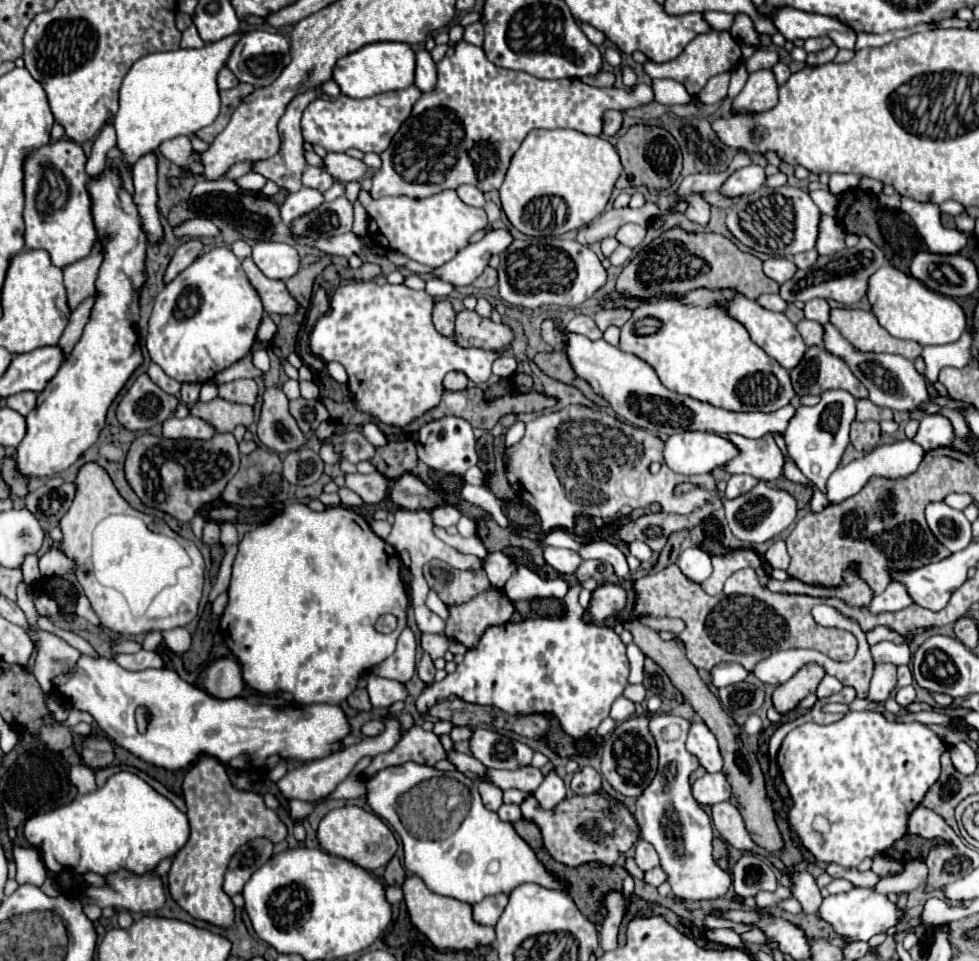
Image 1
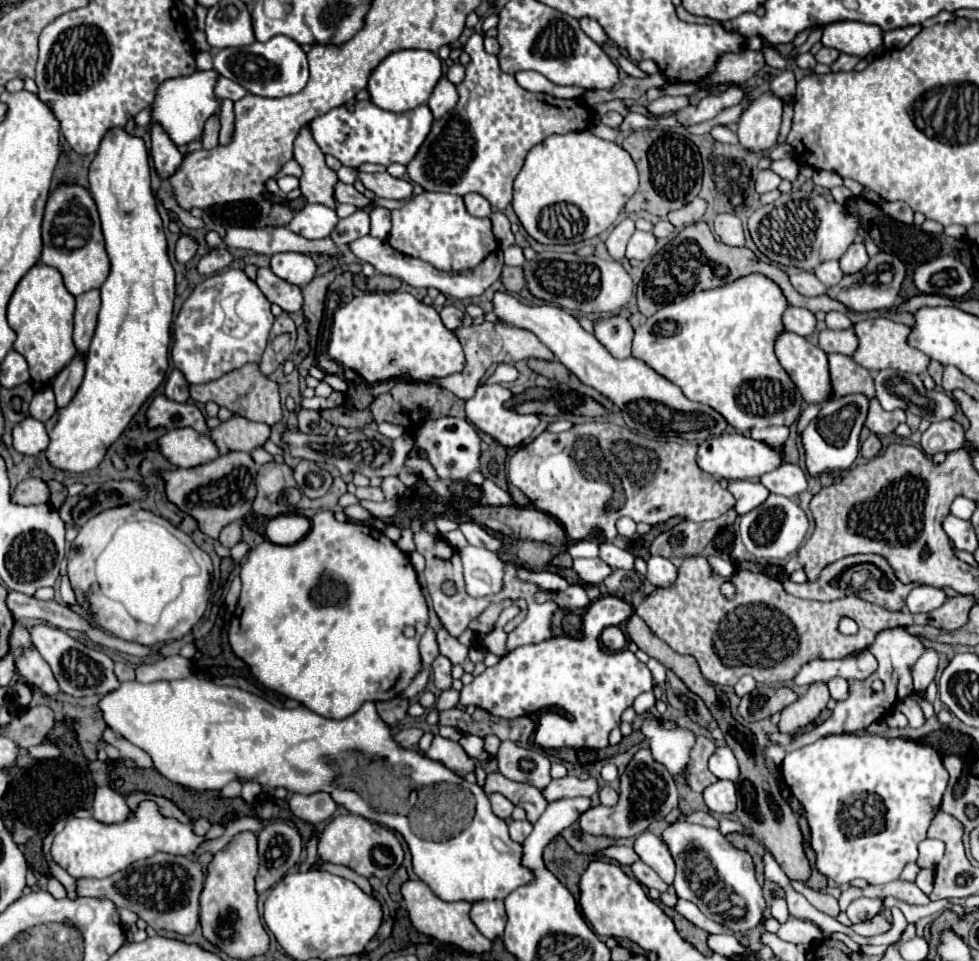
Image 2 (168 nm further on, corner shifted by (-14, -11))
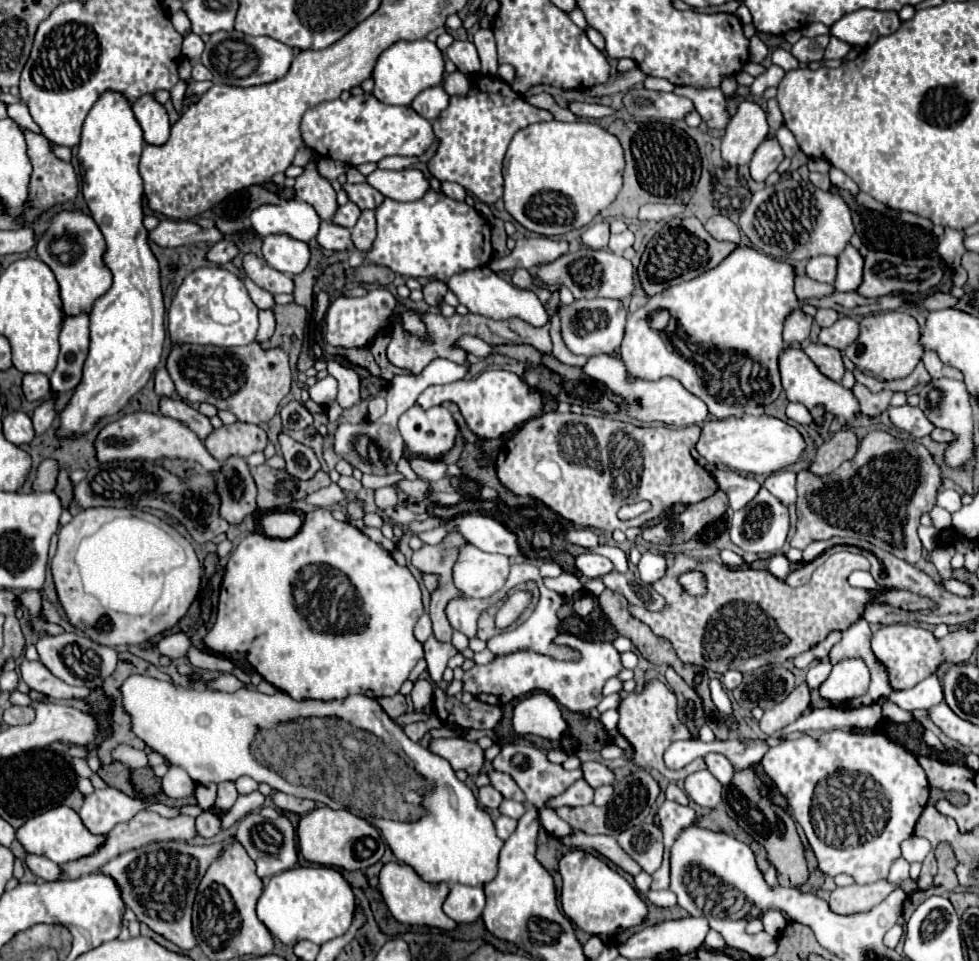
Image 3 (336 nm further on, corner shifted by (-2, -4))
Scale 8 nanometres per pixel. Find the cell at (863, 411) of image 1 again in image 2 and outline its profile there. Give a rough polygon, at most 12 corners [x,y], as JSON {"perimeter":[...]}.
{"perimeter":[[871,399],[865,425],[877,435],[905,421],[903,409],[885,411]]}

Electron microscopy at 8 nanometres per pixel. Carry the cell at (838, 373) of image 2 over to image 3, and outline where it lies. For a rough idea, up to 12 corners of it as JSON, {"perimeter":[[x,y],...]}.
{"perimeter":[[809,344],[805,354],[827,378],[841,382],[845,374],[841,352]]}

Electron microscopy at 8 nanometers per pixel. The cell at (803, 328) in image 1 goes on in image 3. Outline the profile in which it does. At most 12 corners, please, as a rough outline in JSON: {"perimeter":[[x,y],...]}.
{"perimeter":[[841,316],[821,328],[819,342],[845,350],[859,336],[859,324]]}

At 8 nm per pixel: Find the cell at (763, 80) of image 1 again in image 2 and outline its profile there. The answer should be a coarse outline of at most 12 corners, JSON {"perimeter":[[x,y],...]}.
{"perimeter":[[763,93],[737,129],[747,153],[777,143],[783,103]]}

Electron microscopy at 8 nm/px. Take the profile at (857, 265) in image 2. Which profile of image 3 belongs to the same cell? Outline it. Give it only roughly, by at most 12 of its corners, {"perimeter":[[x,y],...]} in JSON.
{"perimeter":[[851,244],[837,256],[835,290],[853,292],[861,284],[863,256]]}

